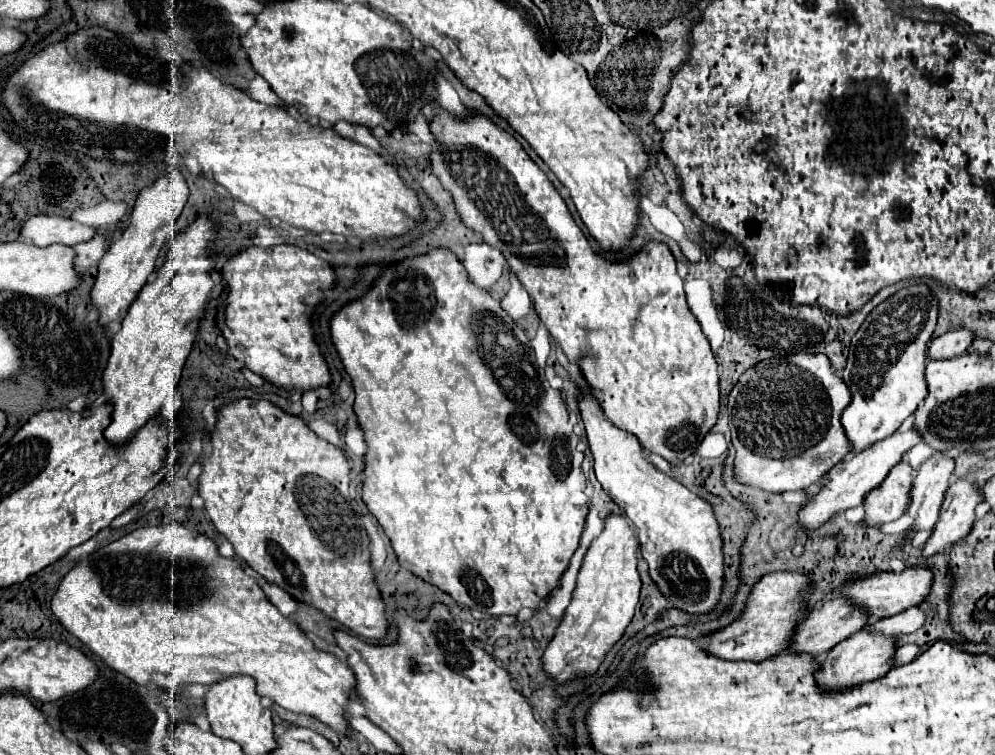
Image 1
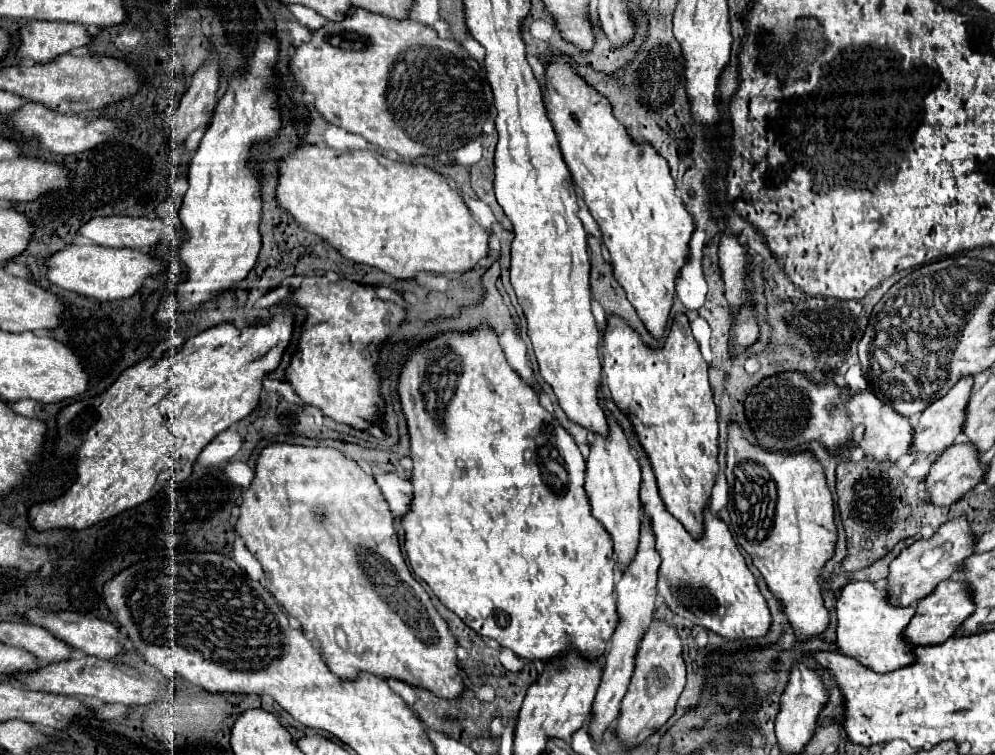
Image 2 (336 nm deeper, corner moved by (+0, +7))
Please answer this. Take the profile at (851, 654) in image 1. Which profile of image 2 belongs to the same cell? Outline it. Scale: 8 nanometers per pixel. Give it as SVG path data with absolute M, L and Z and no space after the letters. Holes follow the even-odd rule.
M945 580L941 584L937 584L937 588L921 598L917 602L917 610L915 616L911 618L911 622L907 624L907 628L903 630L905 634L905 642L913 642L919 646L935 646L935 644L943 644L947 638L953 636L955 628L975 610L971 598L969 598L969 588L965 588L963 580Z

